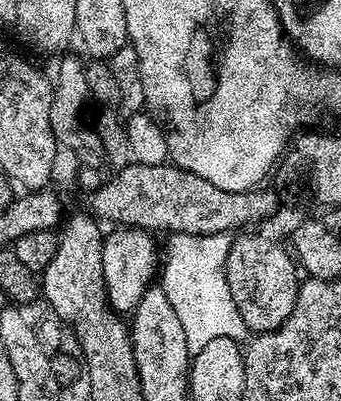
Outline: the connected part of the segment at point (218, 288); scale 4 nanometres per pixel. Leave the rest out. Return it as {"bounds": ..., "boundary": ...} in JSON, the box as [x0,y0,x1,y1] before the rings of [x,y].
{"bounds":[160,232,248,353],"boundary":[[[175,232],[164,244],[164,263],[160,268],[160,286],[180,318],[180,327],[188,341],[190,353],[204,350],[208,342],[216,338],[232,338],[242,342],[247,339],[248,329],[236,302],[232,302],[232,290],[228,290],[226,259],[230,253],[231,237],[225,232],[216,234],[184,234]]]}

